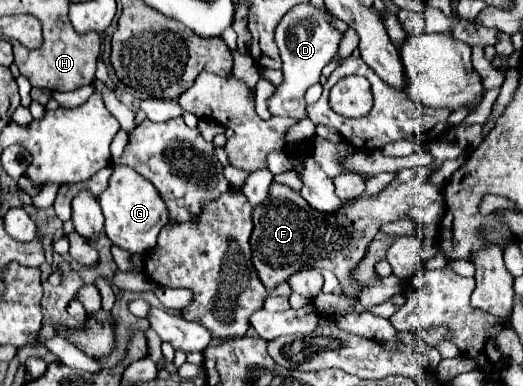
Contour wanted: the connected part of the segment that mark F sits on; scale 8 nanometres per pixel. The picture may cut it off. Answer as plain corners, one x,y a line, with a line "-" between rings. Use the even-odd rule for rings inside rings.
417,167
403,169
397,173
397,179
377,197
363,197
351,201
343,207
341,215
325,215
321,211
311,209
299,193
287,193
285,185
273,183
269,191
269,199
253,209
253,233
251,233
251,249
253,249
253,267
257,269
259,281
267,289
275,289
279,283
287,281
293,273
309,267
329,269
337,275
341,283
341,293
351,299
359,297
357,283
353,283
353,271
359,261
365,257
365,251
373,237
377,235
381,223
411,219
407,211
411,209
411,199
415,187
429,179
433,167

